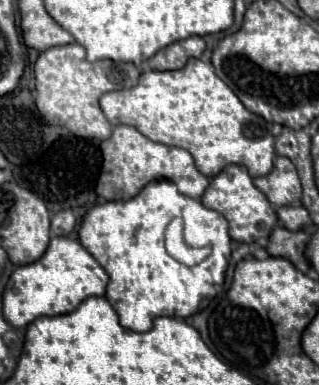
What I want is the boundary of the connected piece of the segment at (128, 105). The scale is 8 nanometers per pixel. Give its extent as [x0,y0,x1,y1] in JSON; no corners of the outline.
[100,58,274,178]

